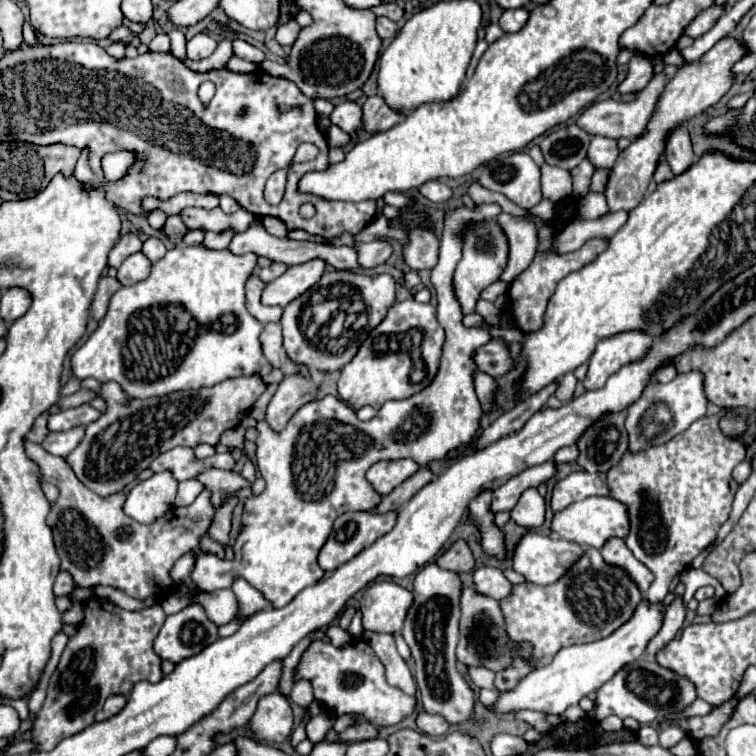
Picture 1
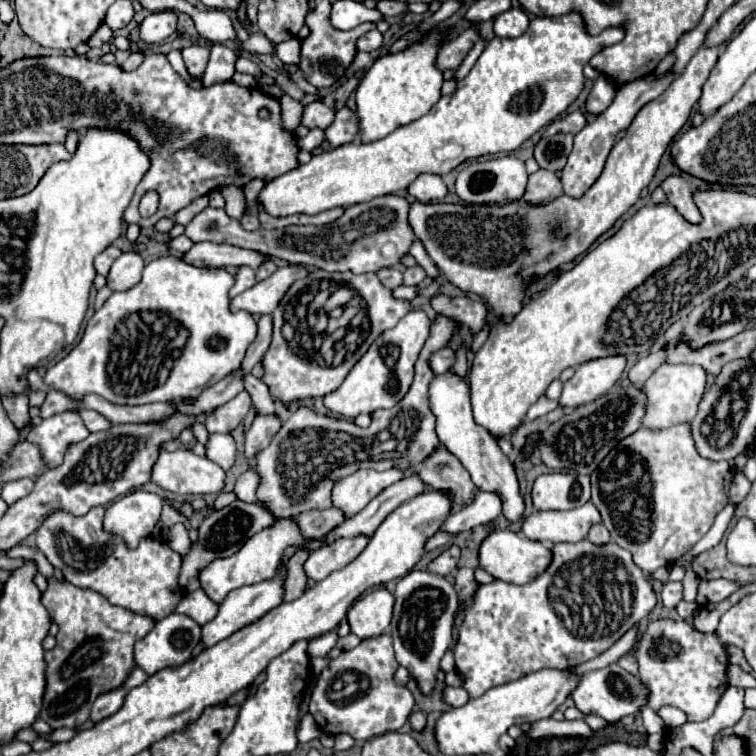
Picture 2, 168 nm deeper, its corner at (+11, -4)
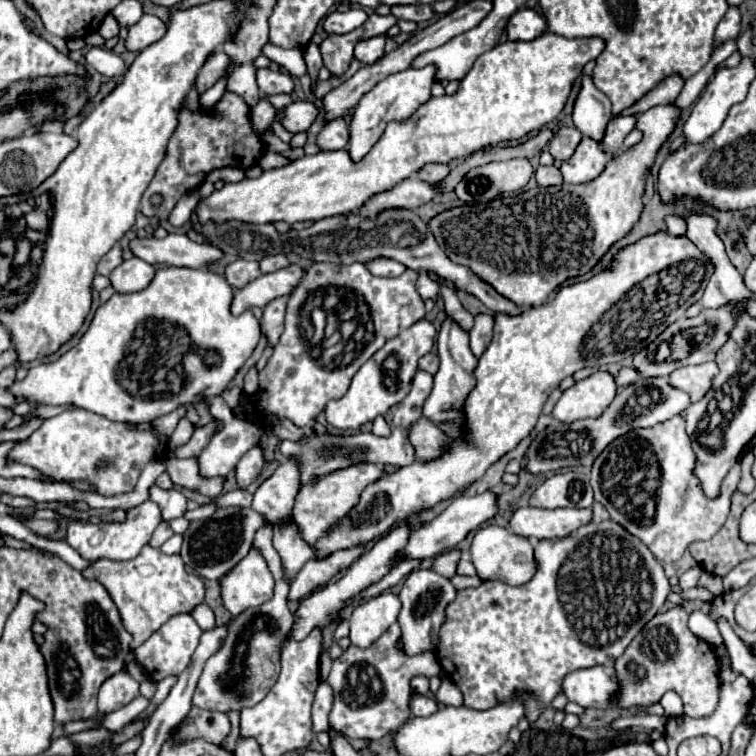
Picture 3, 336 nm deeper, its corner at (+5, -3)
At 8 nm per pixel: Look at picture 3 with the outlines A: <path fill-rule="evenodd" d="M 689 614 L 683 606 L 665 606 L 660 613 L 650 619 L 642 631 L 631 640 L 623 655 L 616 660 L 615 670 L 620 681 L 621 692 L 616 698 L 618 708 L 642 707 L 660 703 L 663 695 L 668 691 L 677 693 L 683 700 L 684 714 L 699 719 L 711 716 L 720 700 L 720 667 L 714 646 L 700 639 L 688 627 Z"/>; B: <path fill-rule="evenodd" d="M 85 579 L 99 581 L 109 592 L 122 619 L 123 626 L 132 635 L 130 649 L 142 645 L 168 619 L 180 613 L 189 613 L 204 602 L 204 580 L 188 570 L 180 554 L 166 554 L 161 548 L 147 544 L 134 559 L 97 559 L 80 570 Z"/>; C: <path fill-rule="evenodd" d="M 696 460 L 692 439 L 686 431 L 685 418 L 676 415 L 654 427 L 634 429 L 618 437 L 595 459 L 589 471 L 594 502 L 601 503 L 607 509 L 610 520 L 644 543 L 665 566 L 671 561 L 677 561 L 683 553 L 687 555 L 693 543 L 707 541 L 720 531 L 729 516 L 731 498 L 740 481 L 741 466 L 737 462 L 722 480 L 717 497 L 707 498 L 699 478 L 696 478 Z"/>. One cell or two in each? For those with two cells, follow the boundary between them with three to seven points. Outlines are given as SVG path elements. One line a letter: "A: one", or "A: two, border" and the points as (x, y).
A: one
B: one
C: one

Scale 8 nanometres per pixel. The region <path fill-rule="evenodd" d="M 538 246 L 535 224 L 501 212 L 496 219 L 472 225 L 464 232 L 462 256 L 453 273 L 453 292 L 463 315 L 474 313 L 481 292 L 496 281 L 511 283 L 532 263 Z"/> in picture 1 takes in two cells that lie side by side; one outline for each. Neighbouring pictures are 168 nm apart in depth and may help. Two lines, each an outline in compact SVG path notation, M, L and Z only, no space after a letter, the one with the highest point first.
M501 212L495 219L508 241L508 261L499 281L511 283L532 263L538 246L535 224L525 218L514 218Z
M495 219L472 225L465 230L462 256L453 273L453 292L463 315L474 313L481 299L481 292L499 281L507 265L508 252L507 238Z

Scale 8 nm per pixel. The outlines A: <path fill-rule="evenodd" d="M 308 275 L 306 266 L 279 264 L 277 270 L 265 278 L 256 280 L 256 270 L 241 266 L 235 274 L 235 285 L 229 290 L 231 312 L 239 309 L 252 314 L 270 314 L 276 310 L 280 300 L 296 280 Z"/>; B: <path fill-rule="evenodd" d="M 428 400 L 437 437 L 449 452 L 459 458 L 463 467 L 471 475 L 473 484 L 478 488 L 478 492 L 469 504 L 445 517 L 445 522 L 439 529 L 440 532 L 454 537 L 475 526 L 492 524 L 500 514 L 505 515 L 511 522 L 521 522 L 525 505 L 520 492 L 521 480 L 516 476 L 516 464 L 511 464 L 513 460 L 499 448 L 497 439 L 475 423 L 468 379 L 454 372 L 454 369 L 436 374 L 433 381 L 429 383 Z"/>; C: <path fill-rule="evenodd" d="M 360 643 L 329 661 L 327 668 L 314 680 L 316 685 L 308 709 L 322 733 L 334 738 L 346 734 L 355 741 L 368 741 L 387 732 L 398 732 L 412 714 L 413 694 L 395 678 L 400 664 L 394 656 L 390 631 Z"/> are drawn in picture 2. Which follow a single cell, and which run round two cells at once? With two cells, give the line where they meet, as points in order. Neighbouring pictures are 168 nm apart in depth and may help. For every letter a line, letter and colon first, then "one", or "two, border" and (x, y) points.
A: two, border (258, 281), (244, 290), (230, 299)
B: two, border (478, 490), (481, 489), (494, 493), (500, 499), (502, 513)
C: one

